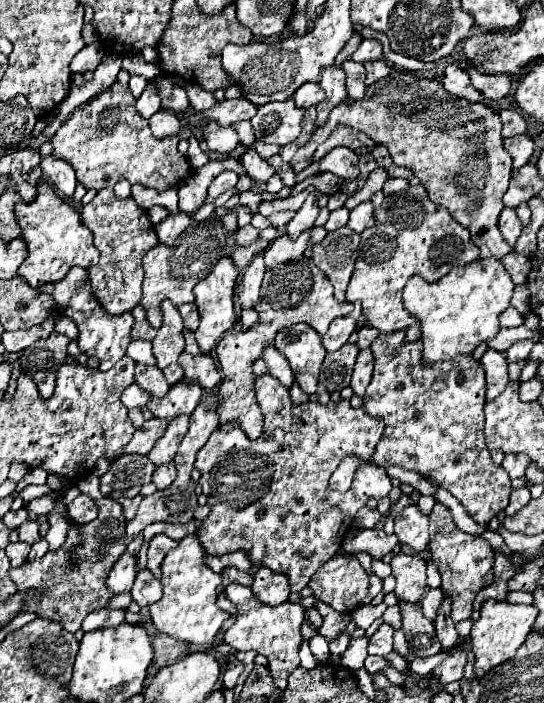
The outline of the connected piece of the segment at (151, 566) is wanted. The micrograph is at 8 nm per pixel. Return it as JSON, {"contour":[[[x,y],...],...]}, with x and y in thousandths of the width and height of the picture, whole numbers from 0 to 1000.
{"contour":[[[285,761],[278,770],[274,770],[274,801],[270,801],[270,809],[292,824],[296,821],[296,798],[303,795],[303,789],[325,778],[325,770],[311,767],[307,761]]]}

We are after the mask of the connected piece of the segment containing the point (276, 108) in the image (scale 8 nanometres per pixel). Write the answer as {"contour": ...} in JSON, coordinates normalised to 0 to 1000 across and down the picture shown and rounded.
{"contour":[[[539,141],[483,149],[461,169],[472,201],[528,206],[553,189],[557,161],[561,155],[546,155]]]}

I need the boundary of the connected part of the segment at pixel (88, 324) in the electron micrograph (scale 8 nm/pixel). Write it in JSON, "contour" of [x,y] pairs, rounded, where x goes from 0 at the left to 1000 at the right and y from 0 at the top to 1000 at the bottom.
{"contour":[[[131,380],[127,388],[119,391],[116,400],[105,403],[86,403],[72,411],[75,417],[86,417],[97,422],[97,428],[105,431],[108,442],[134,454],[145,465],[145,479],[142,479],[142,491],[149,496],[153,505],[160,508],[175,508],[182,511],[182,525],[197,528],[204,525],[233,499],[233,491],[241,488],[241,462],[244,462],[244,451],[241,445],[226,445],[226,448],[200,448],[189,442],[189,437],[182,434],[182,428],[175,428],[171,417],[167,417],[167,403],[160,394],[160,383],[153,380]]]}

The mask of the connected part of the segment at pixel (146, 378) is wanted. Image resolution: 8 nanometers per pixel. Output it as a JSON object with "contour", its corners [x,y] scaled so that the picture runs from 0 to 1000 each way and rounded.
{"contour":[[[252,519],[248,522],[248,545],[256,550],[263,550],[267,556],[274,556],[281,565],[300,565],[311,556],[311,545],[289,519],[281,519],[281,522]]]}

